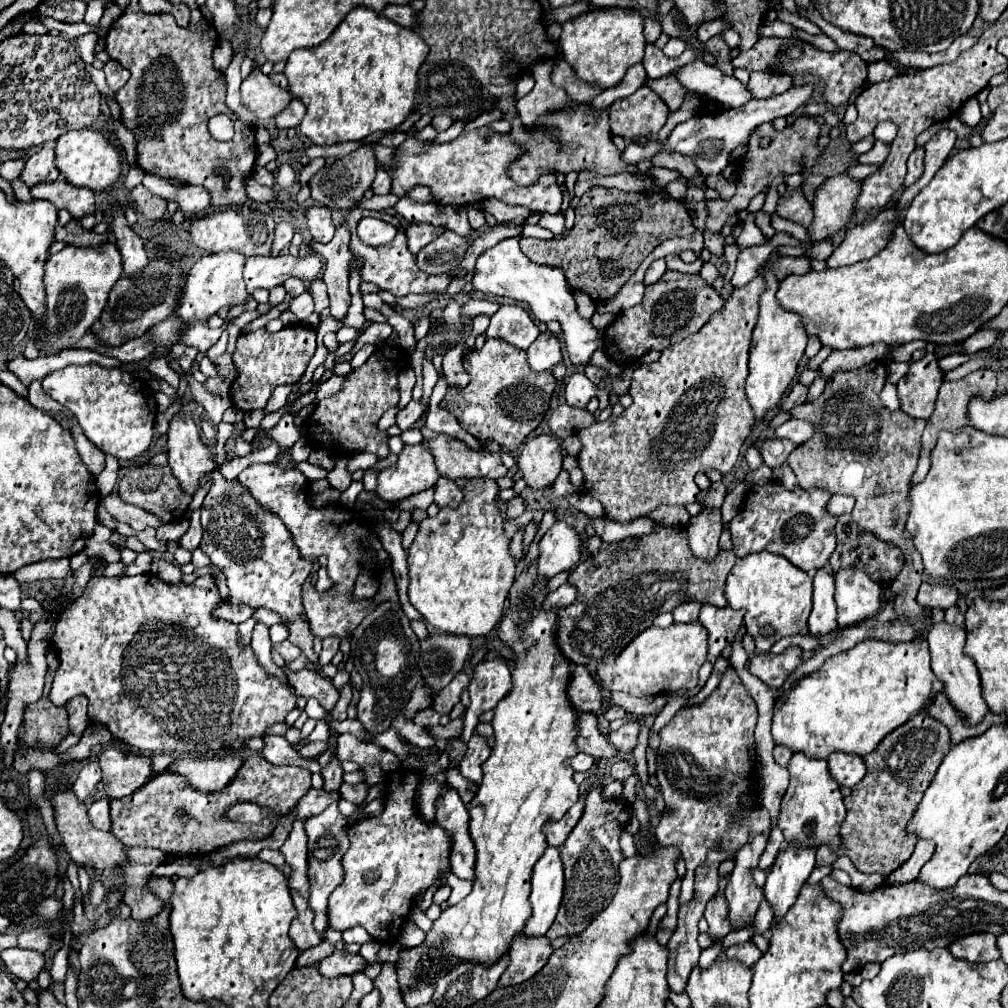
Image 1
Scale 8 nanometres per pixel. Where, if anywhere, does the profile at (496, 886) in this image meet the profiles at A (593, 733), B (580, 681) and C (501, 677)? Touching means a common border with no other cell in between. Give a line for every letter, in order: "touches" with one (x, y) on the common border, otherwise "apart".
A: touches (578, 733)
B: touches (567, 692)
C: touches (509, 693)

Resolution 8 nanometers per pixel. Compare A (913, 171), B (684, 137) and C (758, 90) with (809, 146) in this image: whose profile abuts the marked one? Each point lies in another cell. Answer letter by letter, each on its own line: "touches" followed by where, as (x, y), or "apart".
A: apart
B: touches (756, 128)
C: apart

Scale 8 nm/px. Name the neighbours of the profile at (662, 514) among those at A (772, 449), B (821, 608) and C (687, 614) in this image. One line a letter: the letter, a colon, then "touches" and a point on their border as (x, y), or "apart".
A: apart
B: apart
C: apart

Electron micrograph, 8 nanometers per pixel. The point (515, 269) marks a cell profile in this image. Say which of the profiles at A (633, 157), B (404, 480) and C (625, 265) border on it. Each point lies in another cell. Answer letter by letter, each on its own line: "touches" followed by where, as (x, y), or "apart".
A: apart
B: apart
C: touches (545, 265)

